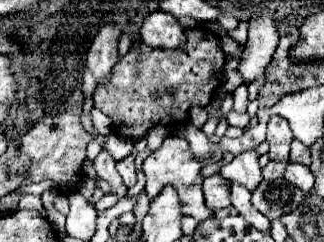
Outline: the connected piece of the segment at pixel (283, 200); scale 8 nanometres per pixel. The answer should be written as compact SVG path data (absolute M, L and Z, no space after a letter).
M285 178L275 182L261 182L259 188L253 192L253 206L265 214L269 220L275 220L287 212L293 212L305 200L305 192L297 190Z

